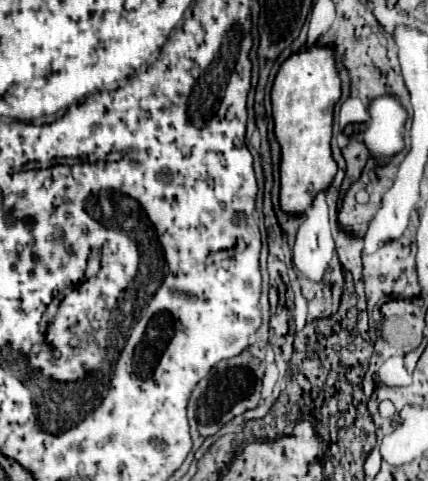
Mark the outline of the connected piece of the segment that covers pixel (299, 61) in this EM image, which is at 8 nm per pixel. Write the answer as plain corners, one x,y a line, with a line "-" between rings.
306,47
282,63
272,85
274,135
280,145
280,209
302,215
320,191
326,191
336,175
330,153
334,105
340,99
340,79
334,51
328,47

